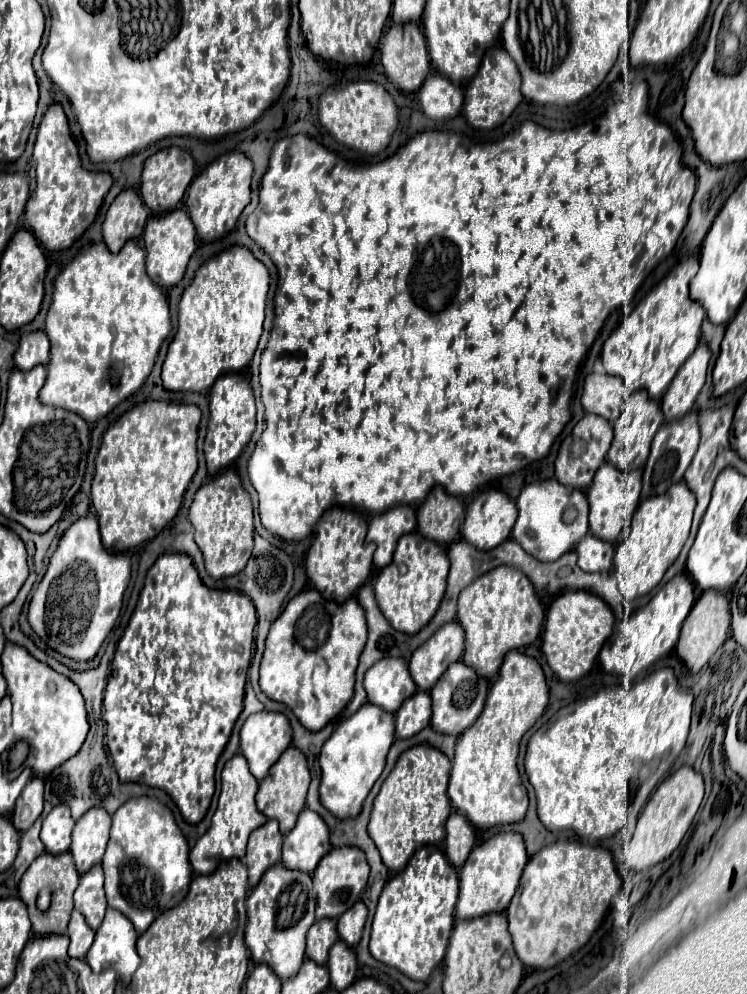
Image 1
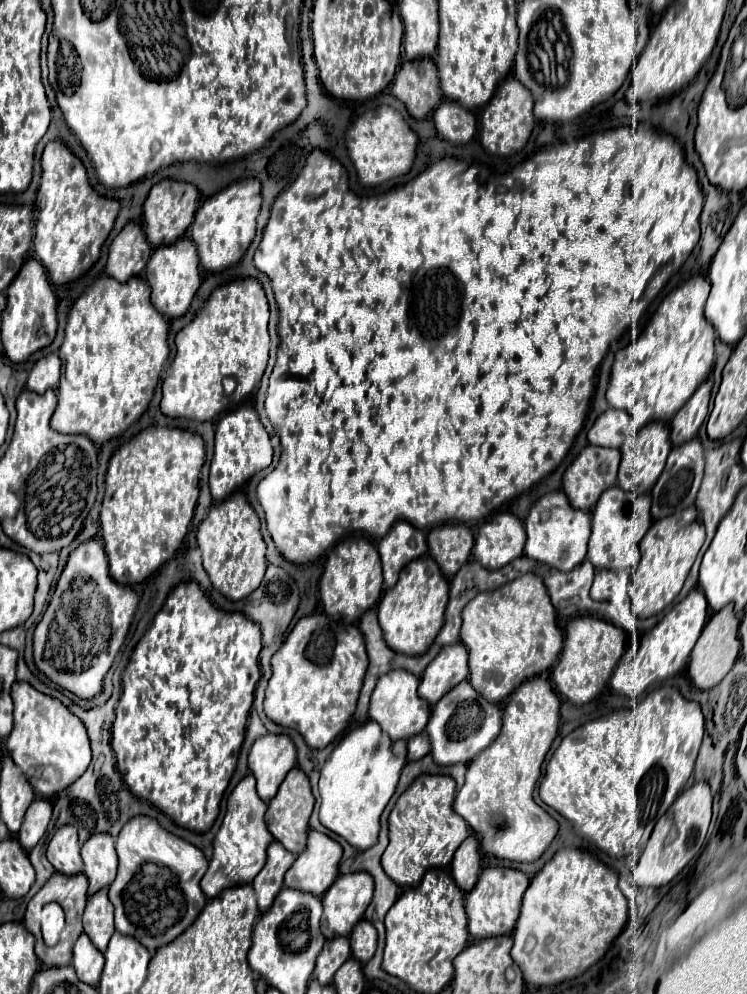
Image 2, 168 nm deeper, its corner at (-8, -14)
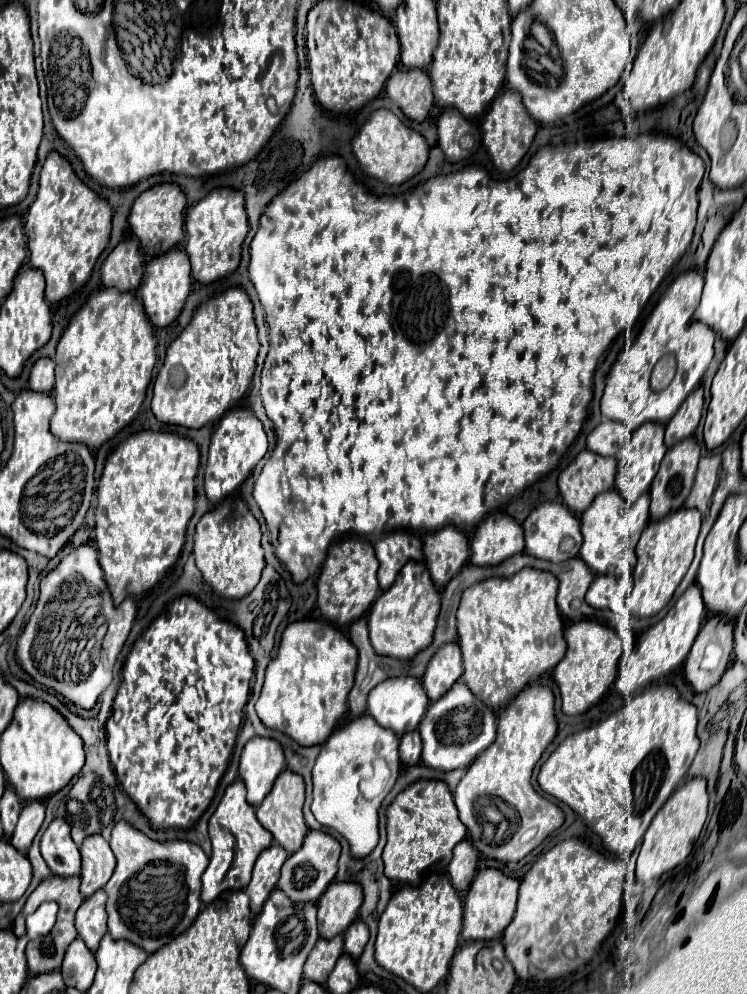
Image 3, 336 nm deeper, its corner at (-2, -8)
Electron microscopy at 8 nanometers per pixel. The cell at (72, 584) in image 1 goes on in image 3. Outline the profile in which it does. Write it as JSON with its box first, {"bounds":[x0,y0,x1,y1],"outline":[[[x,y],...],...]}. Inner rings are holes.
{"bounds":[17,544,135,710],"outline":[[[83,544],[41,578],[37,606],[17,642],[17,662],[35,682],[91,710],[111,684],[113,664],[131,632],[135,614],[133,598],[125,598],[121,606],[113,604],[113,596],[101,576],[97,550],[91,544]]]}

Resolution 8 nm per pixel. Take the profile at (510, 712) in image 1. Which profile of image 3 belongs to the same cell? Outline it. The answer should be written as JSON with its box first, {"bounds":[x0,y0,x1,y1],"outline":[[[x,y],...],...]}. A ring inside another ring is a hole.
{"bounds":[455,684,565,862],"outline":[[[533,684],[525,688],[507,708],[499,712],[497,718],[497,740],[477,756],[477,760],[467,768],[465,776],[461,778],[455,790],[455,806],[459,812],[459,820],[467,826],[471,844],[485,854],[487,858],[499,862],[519,862],[531,850],[535,850],[553,830],[557,830],[565,816],[557,804],[547,800],[545,796],[537,794],[531,784],[531,774],[535,764],[539,762],[541,754],[553,742],[557,734],[557,720],[555,720],[555,696],[549,688]],[[479,796],[495,796],[503,802],[511,802],[511,808],[517,812],[517,826],[509,828],[503,834],[503,840],[495,844],[493,838],[483,836],[483,824],[475,814],[475,800]]]}

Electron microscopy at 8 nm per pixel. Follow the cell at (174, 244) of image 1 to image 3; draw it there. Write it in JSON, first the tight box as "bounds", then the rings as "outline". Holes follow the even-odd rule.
{"bounds":[141,248,193,328],"outline":[[[173,248],[171,252],[157,256],[155,260],[149,260],[145,264],[145,276],[143,276],[143,284],[141,284],[141,300],[145,306],[147,318],[151,320],[151,324],[155,328],[165,328],[177,320],[177,316],[181,314],[185,300],[191,292],[191,284],[193,282],[191,282],[191,272],[189,272],[189,258],[179,248]]]}

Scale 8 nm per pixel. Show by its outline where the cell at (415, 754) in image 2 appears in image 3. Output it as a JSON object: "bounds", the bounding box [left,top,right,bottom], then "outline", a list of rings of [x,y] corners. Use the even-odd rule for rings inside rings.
{"bounds":[399,732,421,766],"outline":[[[407,732],[401,738],[401,746],[399,746],[399,754],[401,754],[401,762],[405,766],[415,766],[421,762],[421,736],[419,732]]]}

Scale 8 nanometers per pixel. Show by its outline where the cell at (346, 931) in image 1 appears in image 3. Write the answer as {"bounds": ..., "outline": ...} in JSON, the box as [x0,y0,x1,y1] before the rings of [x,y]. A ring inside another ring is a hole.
{"bounds":[345,920,369,960],"outline":[[[355,920],[345,932],[345,952],[357,960],[363,954],[363,948],[369,940],[369,928],[363,920]]]}

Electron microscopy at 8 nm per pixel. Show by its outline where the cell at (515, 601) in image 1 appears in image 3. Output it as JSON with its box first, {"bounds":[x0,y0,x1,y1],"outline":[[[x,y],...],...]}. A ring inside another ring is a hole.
{"bounds":[457,568,567,710],"outline":[[[523,568],[511,578],[489,578],[475,586],[469,586],[463,592],[457,610],[459,646],[463,650],[463,664],[465,664],[461,680],[485,706],[493,710],[505,708],[533,678],[553,670],[563,660],[567,644],[563,638],[563,618],[555,602],[557,588],[559,580],[551,572]]]}

